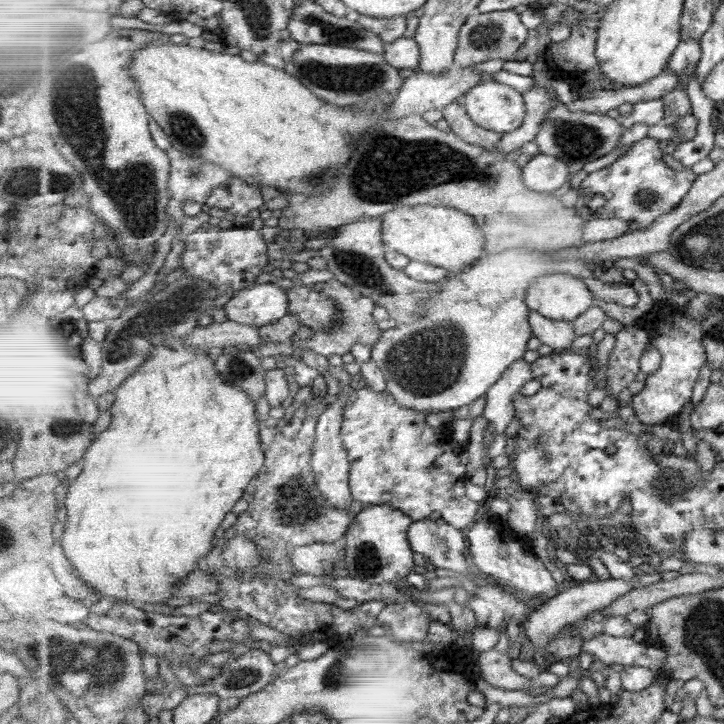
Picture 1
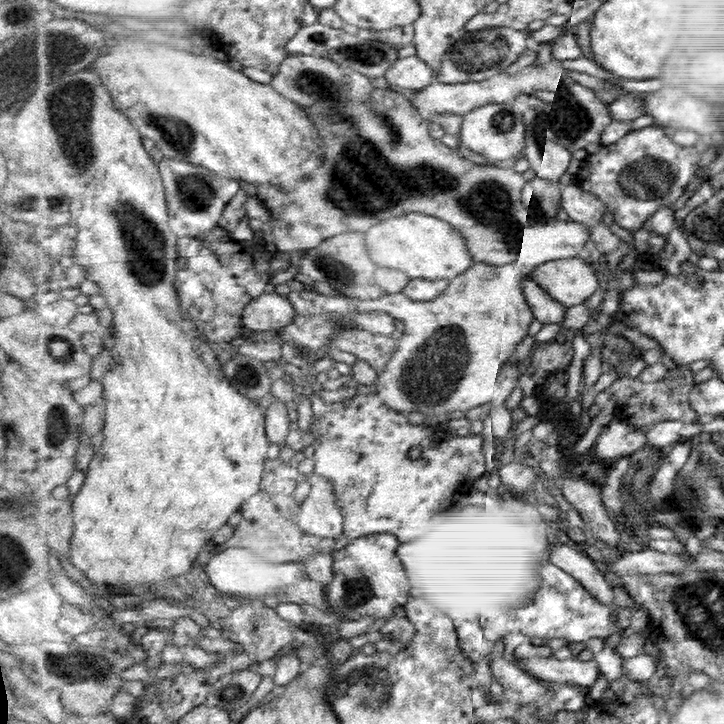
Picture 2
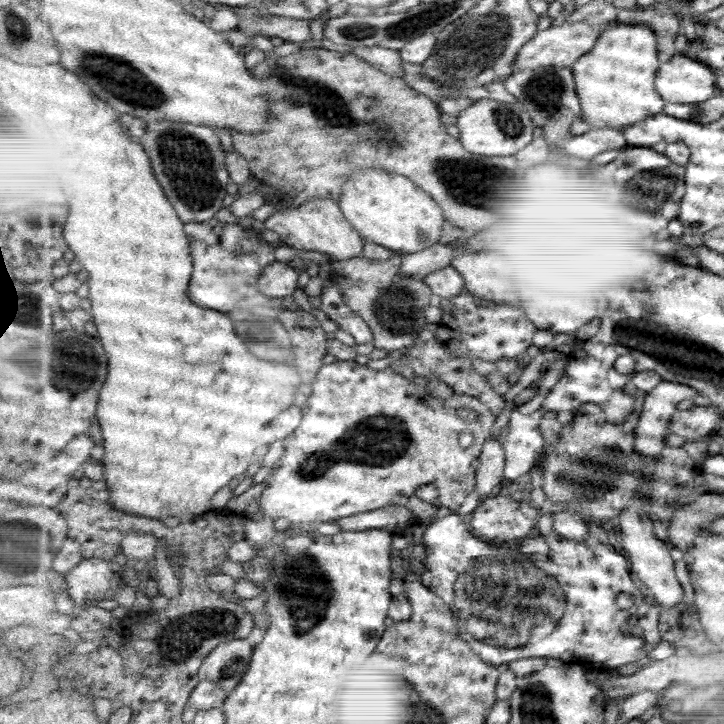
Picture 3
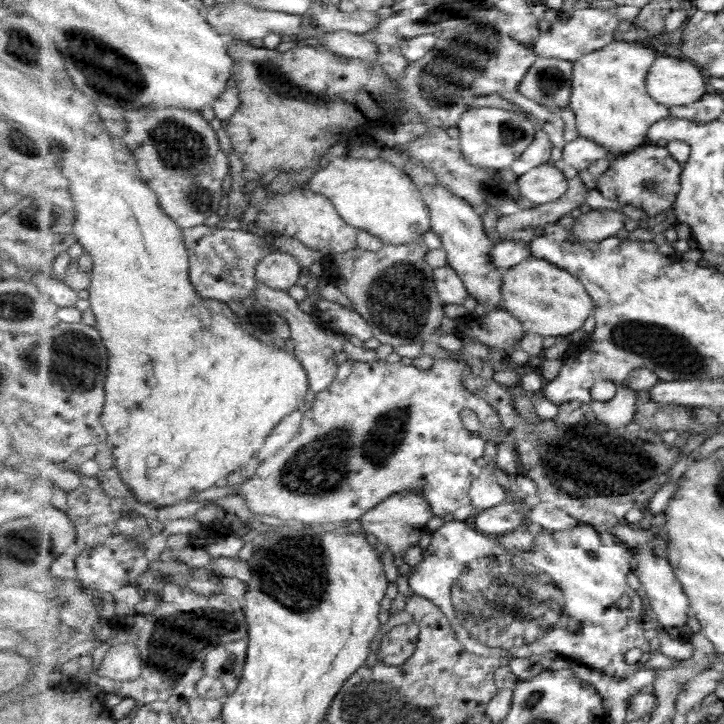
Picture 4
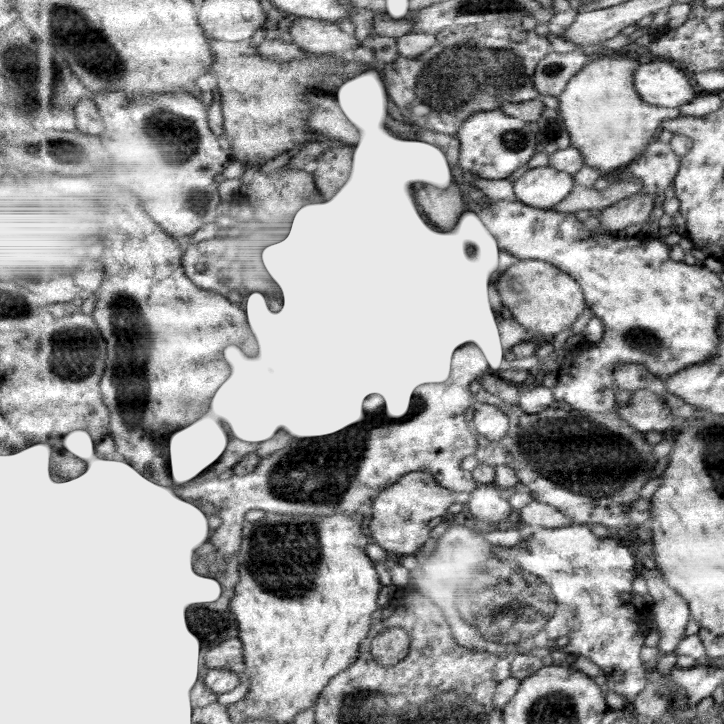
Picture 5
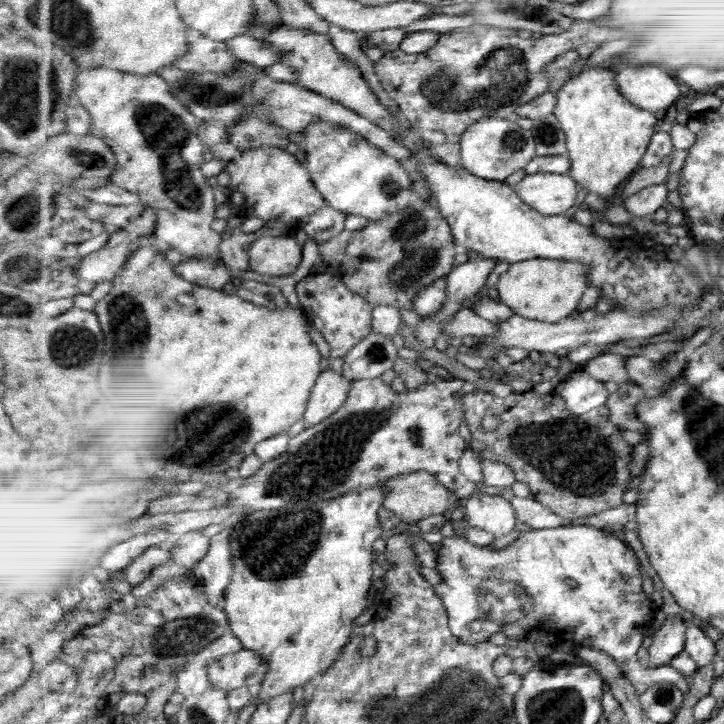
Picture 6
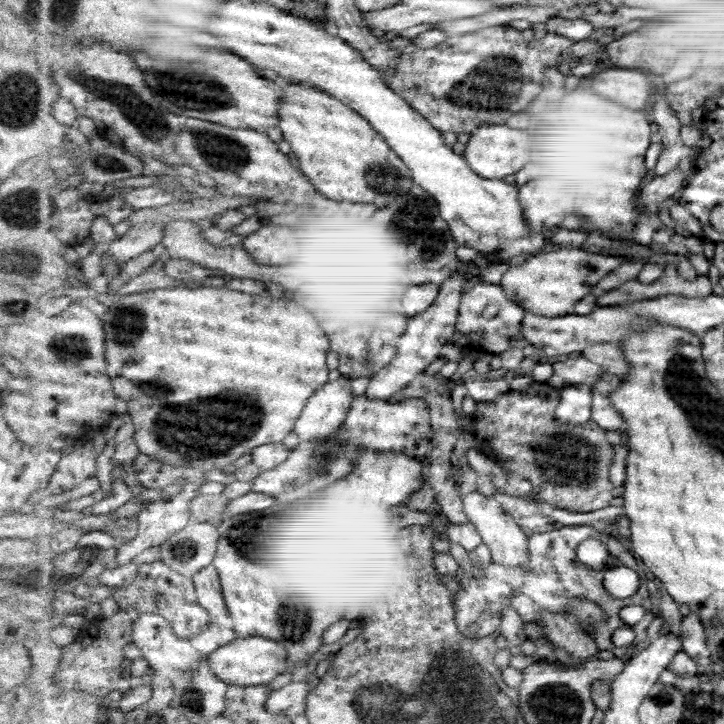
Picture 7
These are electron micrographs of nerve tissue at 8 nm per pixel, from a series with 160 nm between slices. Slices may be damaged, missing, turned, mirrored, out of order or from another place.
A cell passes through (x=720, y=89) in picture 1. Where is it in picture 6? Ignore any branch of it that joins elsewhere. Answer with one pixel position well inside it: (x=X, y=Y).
(x=654, y=88)

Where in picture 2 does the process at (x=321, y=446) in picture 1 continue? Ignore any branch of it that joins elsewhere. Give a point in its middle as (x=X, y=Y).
(x=320, y=516)

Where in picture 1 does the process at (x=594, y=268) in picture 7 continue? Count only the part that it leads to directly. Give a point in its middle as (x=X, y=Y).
(x=562, y=297)

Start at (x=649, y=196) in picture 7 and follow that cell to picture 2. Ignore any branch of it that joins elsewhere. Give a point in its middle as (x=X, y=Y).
(x=463, y=351)

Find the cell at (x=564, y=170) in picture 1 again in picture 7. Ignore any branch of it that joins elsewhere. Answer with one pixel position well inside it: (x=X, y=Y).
(x=548, y=201)

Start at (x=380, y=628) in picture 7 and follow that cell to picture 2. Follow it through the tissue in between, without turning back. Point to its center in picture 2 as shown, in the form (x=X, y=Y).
(x=429, y=702)

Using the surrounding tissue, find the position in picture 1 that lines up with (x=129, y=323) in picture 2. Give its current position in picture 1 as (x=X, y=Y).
(x=132, y=305)

